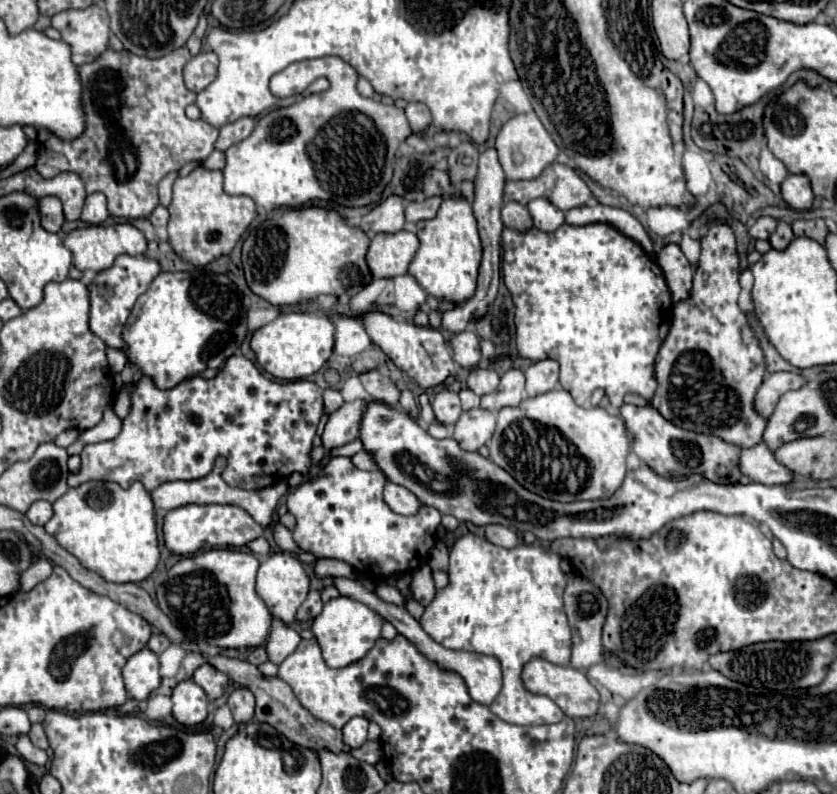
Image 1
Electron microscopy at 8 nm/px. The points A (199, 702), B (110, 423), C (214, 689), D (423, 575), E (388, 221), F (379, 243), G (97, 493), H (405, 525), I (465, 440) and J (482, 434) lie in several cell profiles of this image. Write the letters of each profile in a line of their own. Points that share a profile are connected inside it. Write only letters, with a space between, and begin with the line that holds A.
A
B
C
D
E
F
G
H
I J

